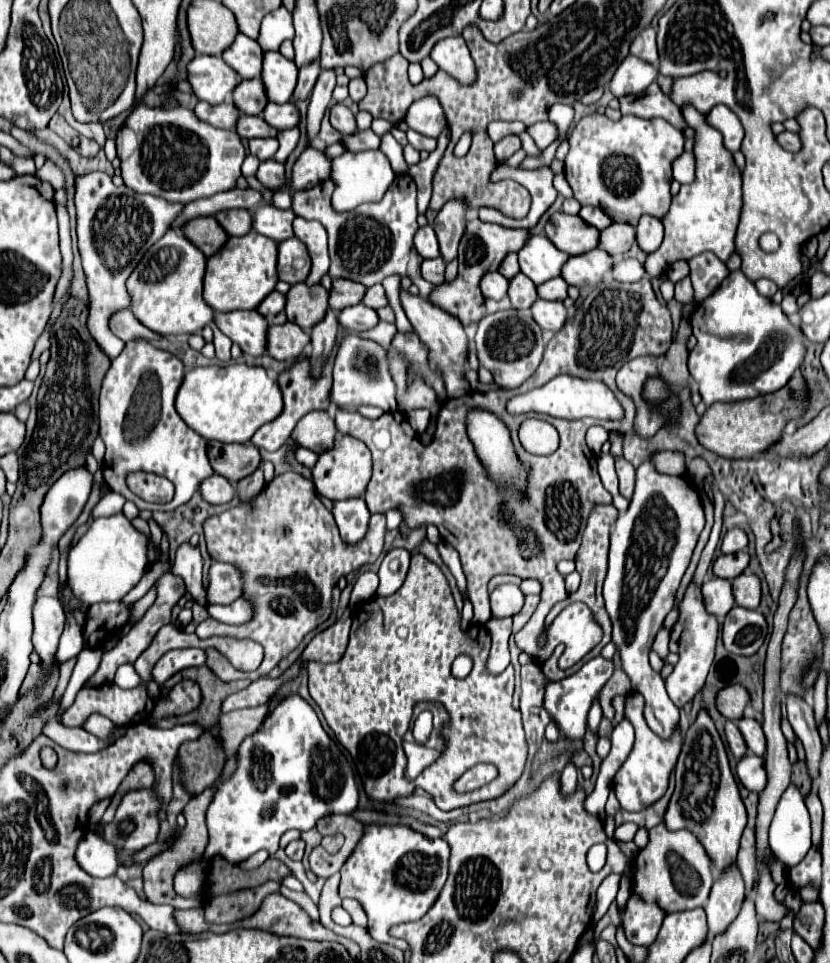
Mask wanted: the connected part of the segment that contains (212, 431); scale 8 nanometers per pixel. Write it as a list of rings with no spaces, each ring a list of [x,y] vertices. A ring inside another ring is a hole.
[[[212,365],[212,367],[196,367],[186,373],[178,397],[176,409],[182,419],[196,429],[206,441],[222,441],[222,443],[248,443],[250,437],[262,425],[274,421],[282,409],[282,391],[278,379],[270,377],[260,365]]]

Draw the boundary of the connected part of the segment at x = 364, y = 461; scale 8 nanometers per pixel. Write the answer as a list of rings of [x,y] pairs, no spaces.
[[[338,435],[334,449],[322,453],[318,457],[318,463],[312,469],[312,479],[314,479],[318,493],[332,501],[342,501],[342,499],[352,499],[352,497],[364,495],[366,487],[370,483],[370,477],[372,477],[370,449],[362,441],[346,437],[346,435]]]

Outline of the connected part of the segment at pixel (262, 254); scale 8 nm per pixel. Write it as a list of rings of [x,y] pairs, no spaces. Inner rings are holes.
[[[256,231],[244,237],[230,237],[226,245],[208,259],[204,277],[204,299],[218,311],[228,313],[236,309],[256,309],[278,283],[278,243]]]

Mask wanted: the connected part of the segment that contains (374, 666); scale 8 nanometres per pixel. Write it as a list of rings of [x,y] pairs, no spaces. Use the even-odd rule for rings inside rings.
[[[414,553],[404,585],[390,597],[376,597],[372,601],[364,601],[354,611],[354,615],[356,617],[352,623],[350,645],[344,657],[338,663],[328,665],[308,663],[308,689],[312,699],[322,709],[322,715],[328,727],[334,731],[336,739],[352,755],[354,769],[364,785],[366,795],[374,801],[390,801],[394,797],[408,797],[416,787],[422,787],[434,797],[438,809],[458,809],[472,803],[498,799],[500,795],[504,795],[524,773],[528,757],[528,743],[522,727],[521,713],[512,705],[514,668],[510,664],[504,673],[496,677],[486,673],[484,665],[492,639],[484,625],[470,625],[466,631],[462,631],[460,613],[456,609],[448,581],[440,567],[424,555]],[[458,655],[468,655],[474,663],[466,679],[456,679],[450,673],[452,661]],[[418,701],[440,701],[450,715],[450,727],[446,729],[446,751],[442,753],[442,757],[436,763],[428,765],[424,773],[416,777],[416,781],[406,781],[406,755],[402,751],[402,737],[410,727],[412,709]],[[476,763],[494,763],[498,767],[498,777],[490,785],[484,785],[474,793],[456,795],[452,791],[452,783]]]

